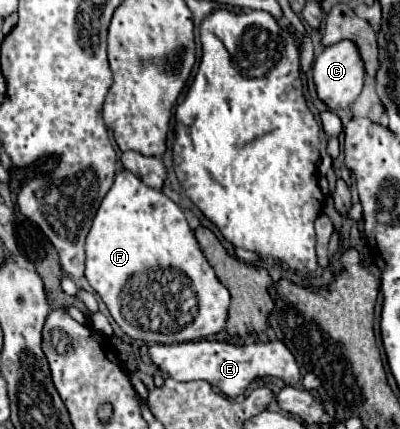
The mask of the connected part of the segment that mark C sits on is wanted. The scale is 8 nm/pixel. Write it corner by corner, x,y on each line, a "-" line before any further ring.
342,40
334,46
324,48
324,52
320,56
316,56
316,60
312,64
312,78
314,78
318,98
328,108
332,108
332,110
348,108
358,98
362,84
364,84
364,64
358,56
356,44
350,40

